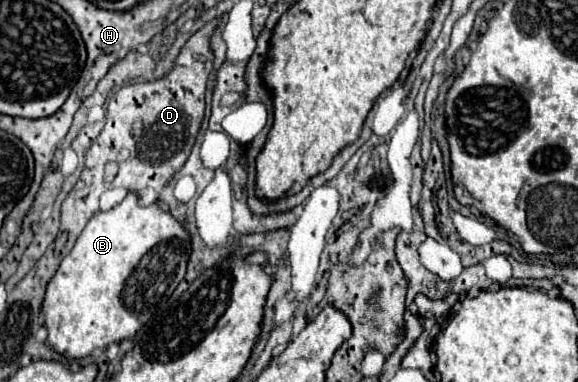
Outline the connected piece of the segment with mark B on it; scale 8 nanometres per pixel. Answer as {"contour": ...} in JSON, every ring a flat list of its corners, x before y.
{"contour":[[128,193,126,199,110,211,96,213,46,285,42,301,44,327,48,329,46,343,66,359,82,359,94,349,106,349,110,343,134,339,140,327,146,325,146,321,162,303,166,303,176,285,184,279,190,249,190,235,182,223,178,223,168,211,160,211,156,203,140,207,134,193]]}

